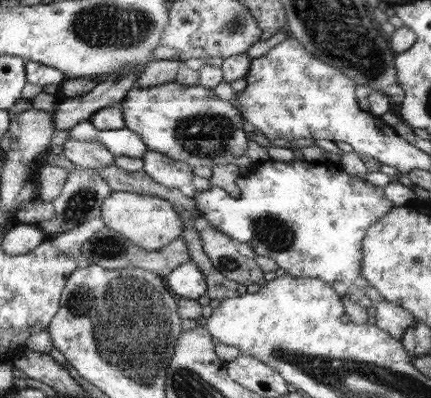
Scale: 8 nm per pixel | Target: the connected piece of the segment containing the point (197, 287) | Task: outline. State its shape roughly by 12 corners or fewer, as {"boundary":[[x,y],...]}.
{"boundary":[[193,259],[166,275],[181,298],[206,296],[204,275]]}

